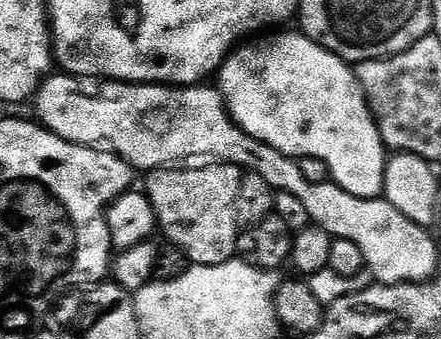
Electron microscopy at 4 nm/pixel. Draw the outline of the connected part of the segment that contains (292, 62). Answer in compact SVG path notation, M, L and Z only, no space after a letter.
M290 31L283 35L274 34L278 33L267 34L270 35L267 39L255 38L235 46L217 68L216 89L221 93L231 119L244 133L256 137L256 141L289 155L295 161L324 161L327 176L337 187L352 193L352 197L379 198L383 194L388 149L382 144L370 107L354 75L354 67L347 60L316 45L316 41L307 35L293 35Z

